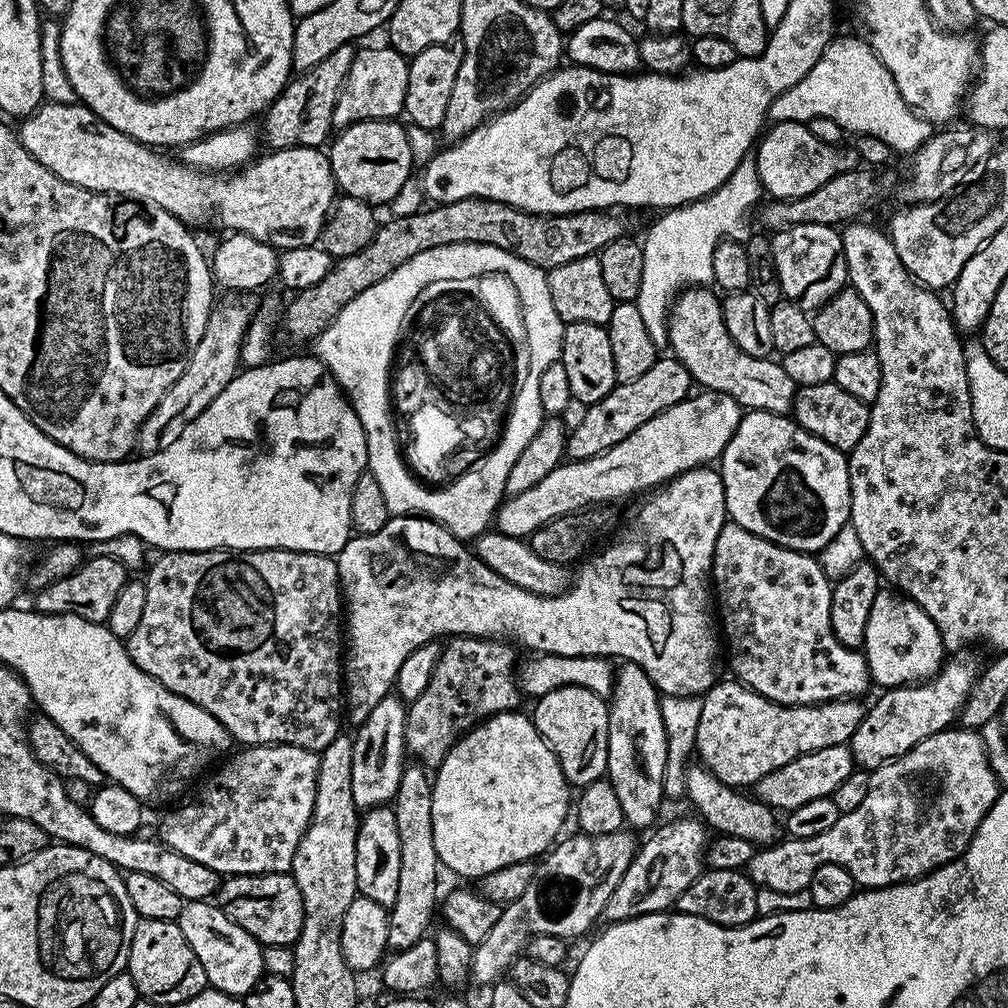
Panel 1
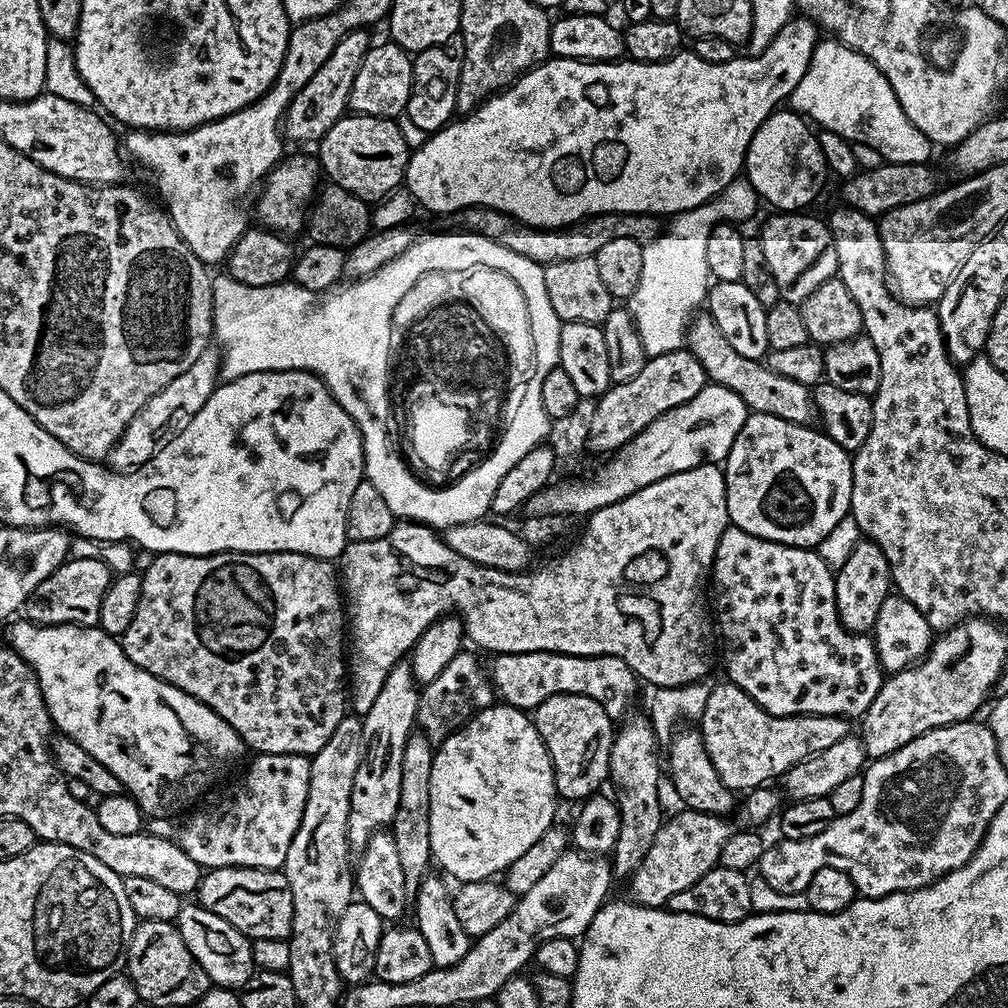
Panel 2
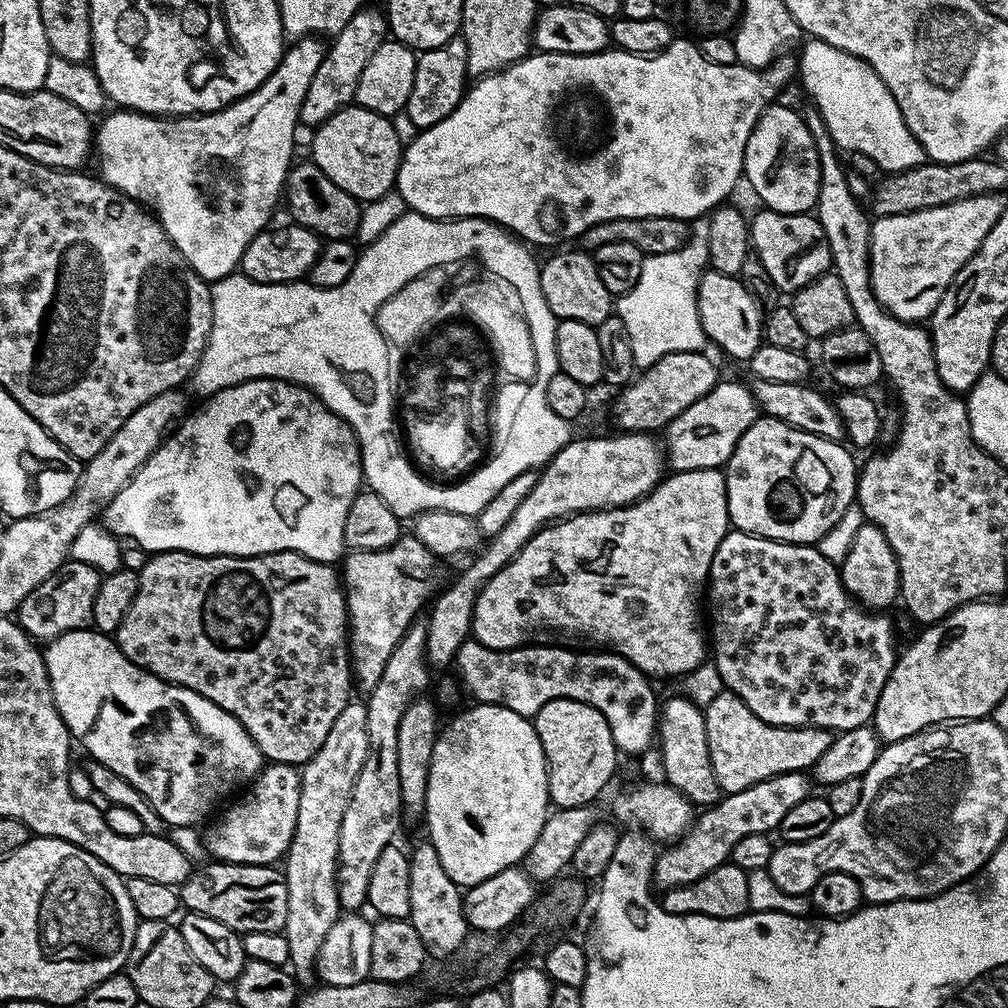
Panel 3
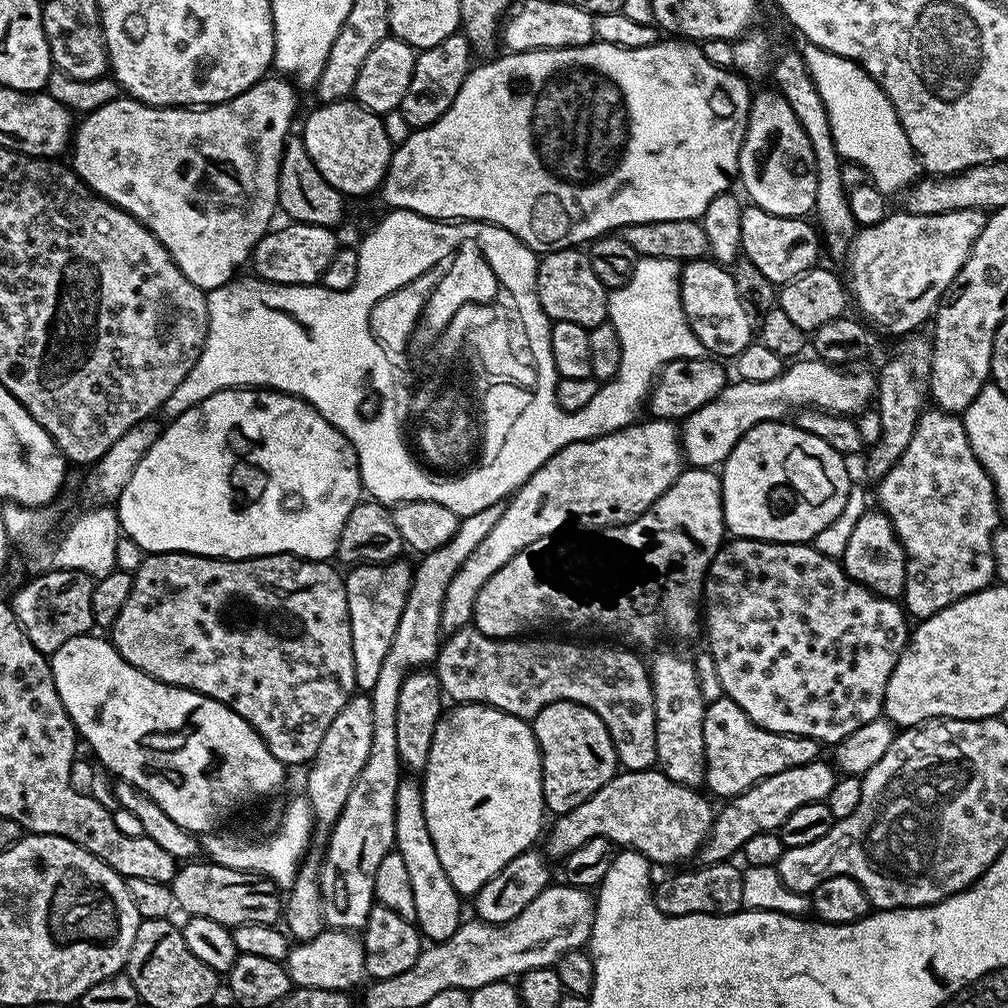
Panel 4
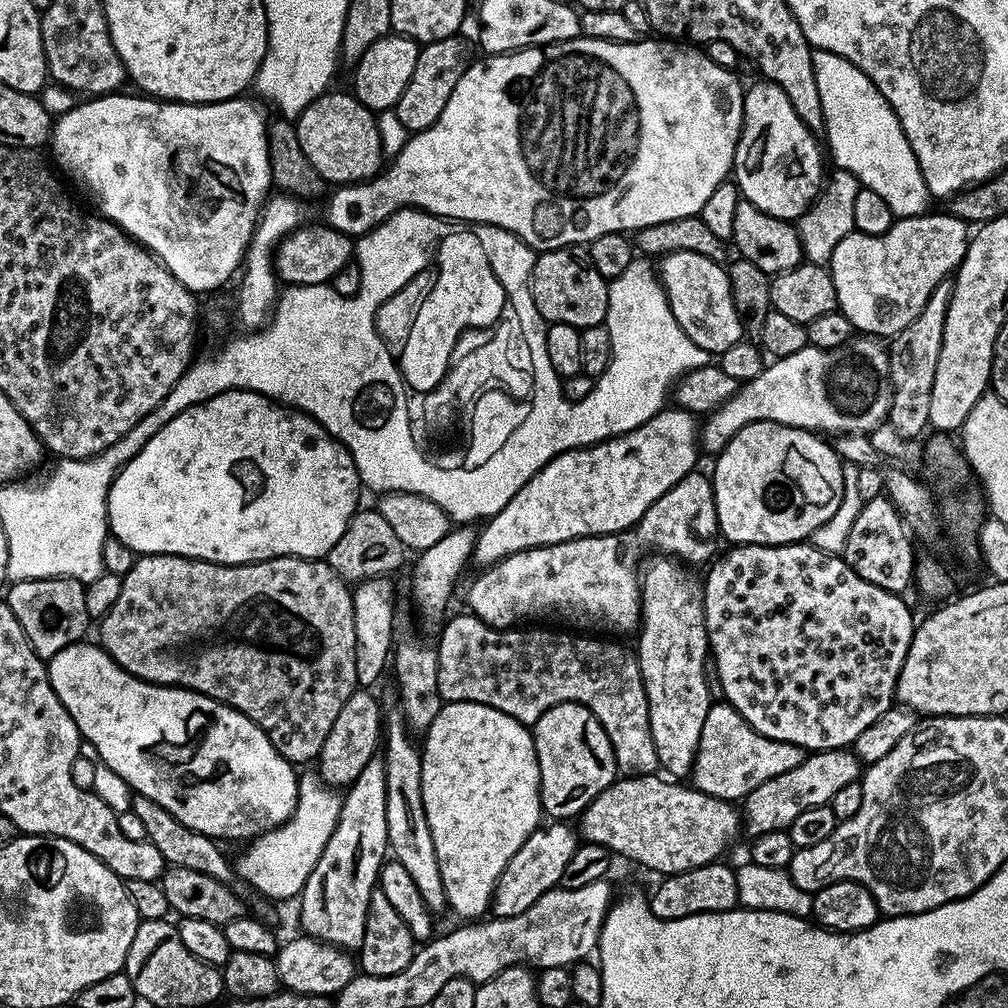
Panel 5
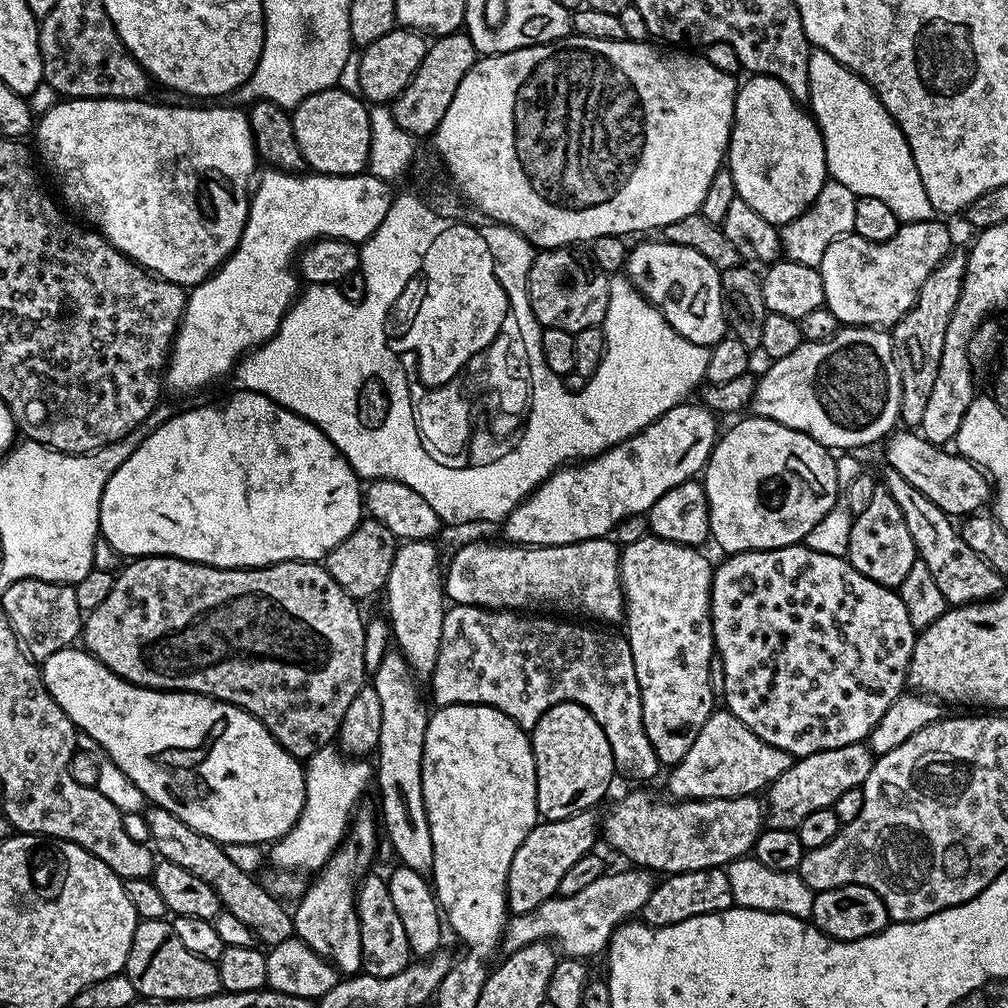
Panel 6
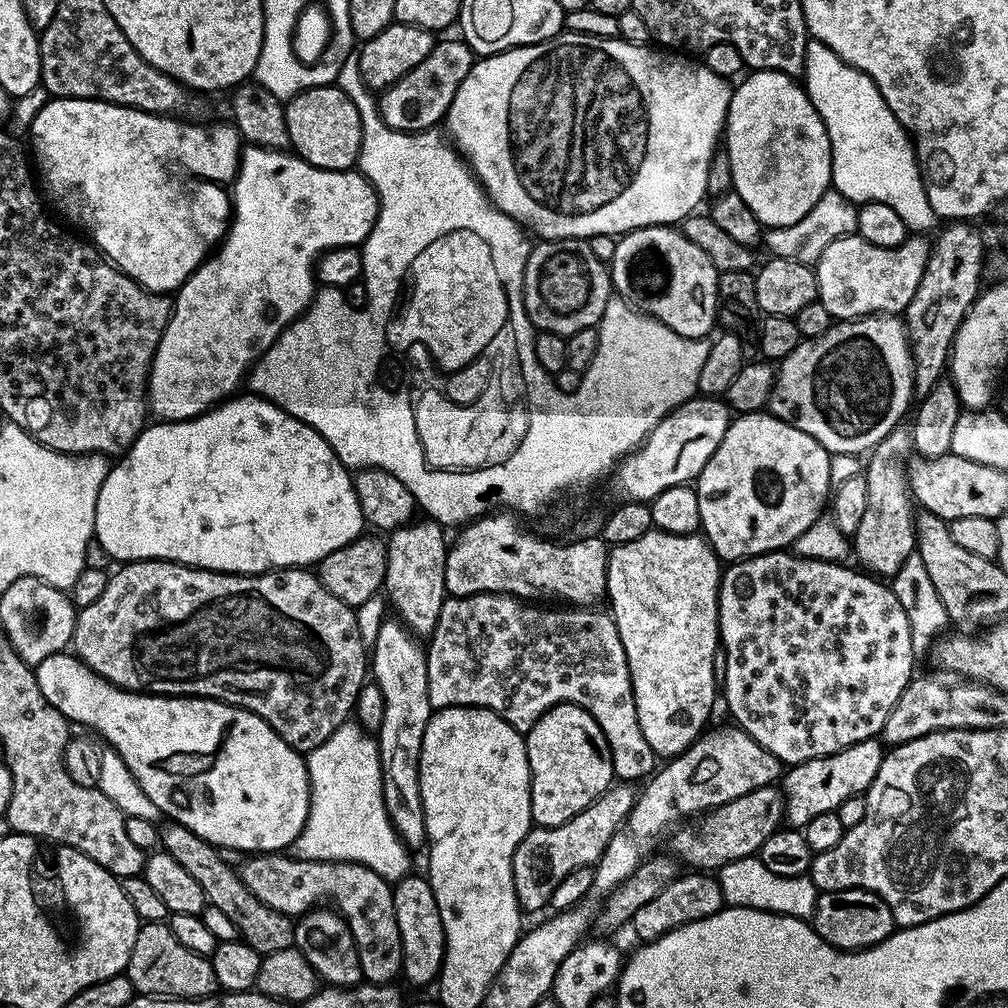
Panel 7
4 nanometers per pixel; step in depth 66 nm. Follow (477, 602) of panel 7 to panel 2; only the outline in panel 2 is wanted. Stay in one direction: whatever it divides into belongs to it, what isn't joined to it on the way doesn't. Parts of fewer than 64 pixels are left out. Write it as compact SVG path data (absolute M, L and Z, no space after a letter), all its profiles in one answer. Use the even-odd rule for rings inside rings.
M502 652L493 660L496 661L492 668L490 664L490 679L495 695L511 708L534 710L551 696L582 694L594 698L614 722L623 721L631 713L628 711L636 696L638 677L622 658L571 656L561 652Z

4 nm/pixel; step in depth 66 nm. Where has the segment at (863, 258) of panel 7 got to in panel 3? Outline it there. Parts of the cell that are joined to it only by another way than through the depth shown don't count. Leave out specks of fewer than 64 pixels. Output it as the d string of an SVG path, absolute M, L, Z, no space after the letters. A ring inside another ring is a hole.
M987 192L981 196L962 198L944 206L934 206L910 214L875 217L871 221L868 237L868 269L872 293L877 302L899 320L927 321L958 270L978 250L986 234L990 234L994 222L998 222L998 218L1005 212L1004 198L1001 193Z

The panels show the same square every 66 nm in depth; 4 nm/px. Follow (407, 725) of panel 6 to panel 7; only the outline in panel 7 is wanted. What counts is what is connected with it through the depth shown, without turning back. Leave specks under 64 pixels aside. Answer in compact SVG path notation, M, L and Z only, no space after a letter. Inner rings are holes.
M385 618L370 644L370 676L382 694L384 709L378 729L378 754L382 770L382 794L390 822L409 849L423 849L426 826L420 793L422 734L434 709L430 706L428 653L425 645L399 619Z

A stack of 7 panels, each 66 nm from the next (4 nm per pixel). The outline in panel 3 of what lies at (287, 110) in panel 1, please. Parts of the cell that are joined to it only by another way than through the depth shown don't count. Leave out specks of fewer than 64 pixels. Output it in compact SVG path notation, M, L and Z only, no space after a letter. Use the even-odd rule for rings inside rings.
M361 6L342 26L342 30L331 37L327 45L324 61L318 66L310 86L306 90L306 98L302 102L300 124L319 126L326 122L338 110L349 107L355 101L358 90L358 78L362 78L362 70L366 70L366 62L370 62L370 54L378 50L378 46L389 39L390 29L388 17L383 11L376 8Z

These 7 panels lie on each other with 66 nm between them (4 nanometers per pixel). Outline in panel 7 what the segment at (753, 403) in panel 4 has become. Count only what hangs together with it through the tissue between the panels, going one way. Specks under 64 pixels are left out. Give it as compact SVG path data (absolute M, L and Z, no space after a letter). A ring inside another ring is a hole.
M881 314L836 322L818 338L801 339L798 347L785 360L779 361L766 408L778 419L789 421L798 430L810 434L810 438L818 441L829 454L855 456L875 448L886 434L895 430L903 421L900 419L911 400L914 400L912 350L906 325L899 315Z

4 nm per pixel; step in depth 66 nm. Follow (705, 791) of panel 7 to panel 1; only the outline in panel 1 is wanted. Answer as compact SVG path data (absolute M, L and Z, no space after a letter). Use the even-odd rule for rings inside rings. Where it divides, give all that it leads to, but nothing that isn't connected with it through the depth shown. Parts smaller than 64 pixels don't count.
M739 682L713 684L702 699L702 718L698 718L696 752L699 763L724 784L754 786L770 770L794 762L802 754L826 750L826 746L848 744L854 730L862 726L866 711L859 699L831 700L825 704L786 706L775 704Z

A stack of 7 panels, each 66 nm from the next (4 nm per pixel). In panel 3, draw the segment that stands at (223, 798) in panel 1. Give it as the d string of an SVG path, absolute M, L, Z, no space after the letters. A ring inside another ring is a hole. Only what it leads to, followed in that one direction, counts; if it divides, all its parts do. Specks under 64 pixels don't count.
M265 763L259 776L247 785L241 800L233 799L228 809L204 832L204 844L213 861L221 864L266 864L275 865L283 861L295 836L298 822L301 769L294 764Z

